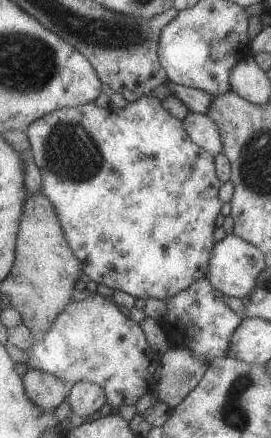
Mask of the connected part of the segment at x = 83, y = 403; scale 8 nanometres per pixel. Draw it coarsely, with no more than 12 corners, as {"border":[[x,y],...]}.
{"border":[[83,381],[69,395],[71,413],[82,419],[108,403],[103,387]]}

